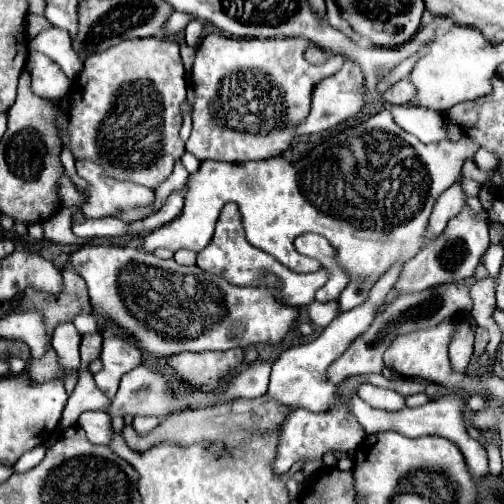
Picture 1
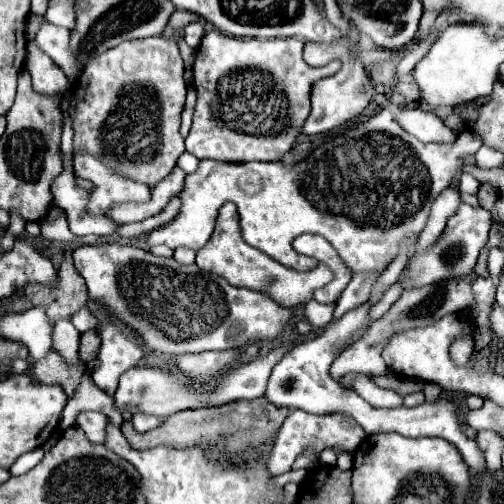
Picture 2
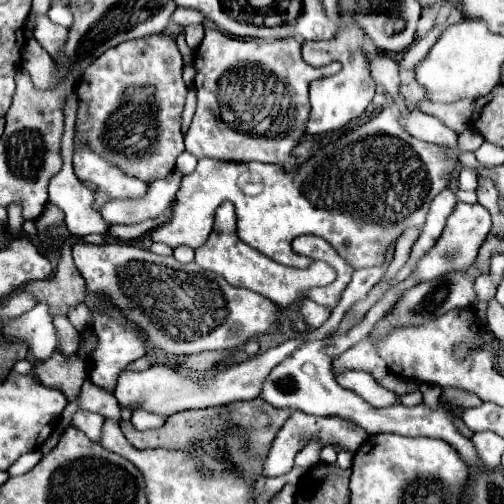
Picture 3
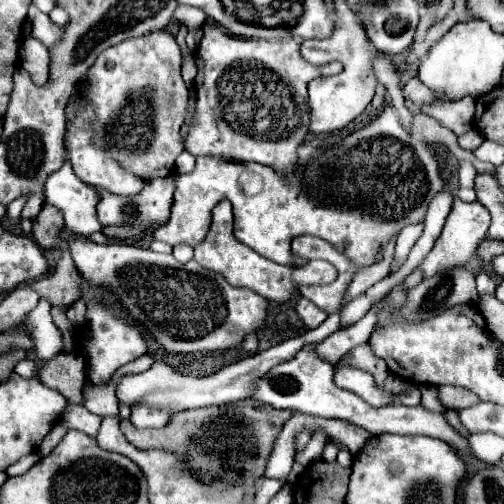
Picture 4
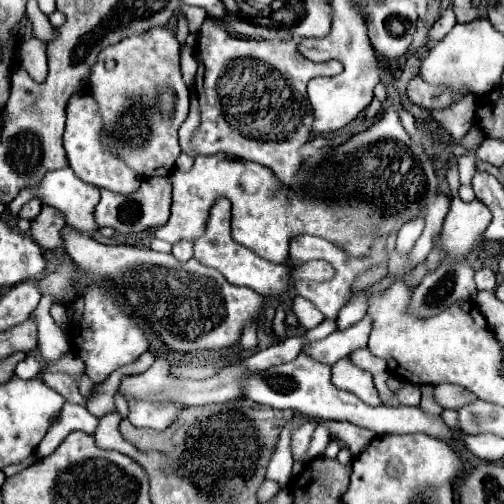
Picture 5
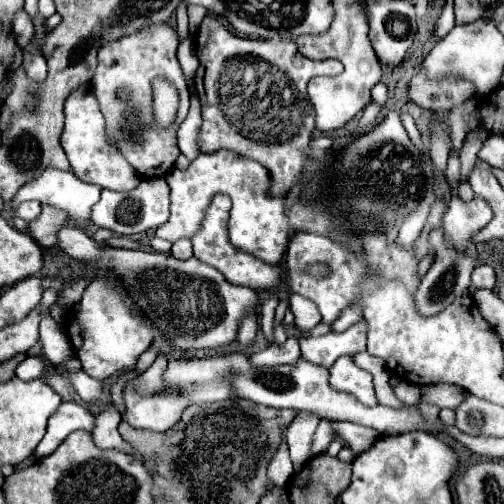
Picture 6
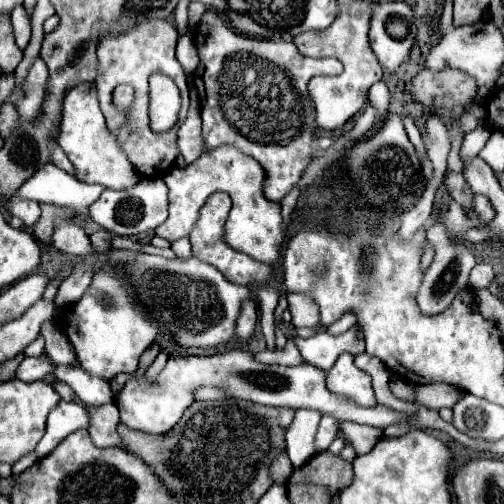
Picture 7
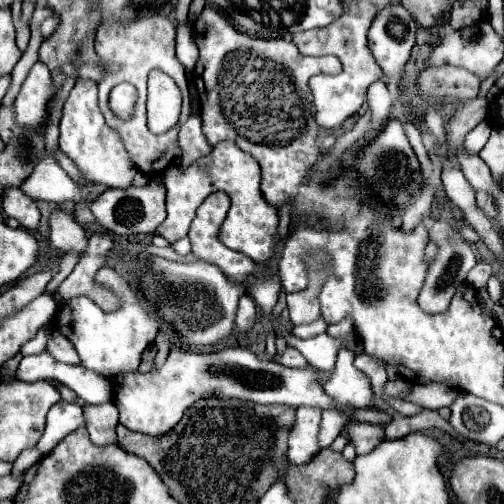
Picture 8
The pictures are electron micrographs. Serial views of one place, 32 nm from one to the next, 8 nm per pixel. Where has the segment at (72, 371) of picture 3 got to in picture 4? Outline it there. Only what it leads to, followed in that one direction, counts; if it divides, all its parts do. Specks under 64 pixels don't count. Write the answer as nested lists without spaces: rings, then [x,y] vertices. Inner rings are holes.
[[[60,354],[56,360],[48,360],[40,372],[38,378],[52,390],[58,390],[70,404],[82,404],[82,384],[86,378],[86,361],[82,356],[72,356],[72,354]]]

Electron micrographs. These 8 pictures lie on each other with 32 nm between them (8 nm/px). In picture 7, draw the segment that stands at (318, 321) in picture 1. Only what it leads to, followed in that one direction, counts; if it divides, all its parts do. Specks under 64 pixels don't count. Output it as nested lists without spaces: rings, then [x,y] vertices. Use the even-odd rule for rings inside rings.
[[[288,294],[288,310],[294,326],[312,326],[320,320],[318,304],[310,294]]]

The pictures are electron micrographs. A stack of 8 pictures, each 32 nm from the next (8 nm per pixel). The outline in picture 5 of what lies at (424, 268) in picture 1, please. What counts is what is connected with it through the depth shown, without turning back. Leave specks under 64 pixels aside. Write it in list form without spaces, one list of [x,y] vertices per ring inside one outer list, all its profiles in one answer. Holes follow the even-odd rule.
[[[452,198],[450,210],[444,218],[442,228],[442,240],[438,248],[432,248],[432,252],[426,258],[428,272],[440,264],[446,256],[468,256],[470,250],[478,244],[480,232],[490,224],[492,212],[482,200],[472,202],[460,202],[460,198]]]

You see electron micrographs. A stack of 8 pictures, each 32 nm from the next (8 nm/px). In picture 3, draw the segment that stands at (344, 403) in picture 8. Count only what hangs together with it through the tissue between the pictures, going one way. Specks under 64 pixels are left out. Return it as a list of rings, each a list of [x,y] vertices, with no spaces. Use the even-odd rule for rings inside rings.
[[[344,370],[336,376],[336,382],[342,388],[348,388],[362,396],[372,406],[392,406],[398,402],[398,396],[386,388],[382,388],[370,374],[358,370]]]

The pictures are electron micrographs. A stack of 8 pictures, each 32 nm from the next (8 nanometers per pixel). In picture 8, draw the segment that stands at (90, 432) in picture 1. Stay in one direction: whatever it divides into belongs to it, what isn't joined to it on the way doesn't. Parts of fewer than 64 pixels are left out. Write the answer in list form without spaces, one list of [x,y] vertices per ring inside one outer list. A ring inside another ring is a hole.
[[[60,400],[58,404],[54,404],[48,412],[46,418],[46,430],[44,436],[40,438],[40,442],[36,444],[38,450],[42,454],[48,454],[66,434],[70,434],[74,428],[82,426],[84,418],[82,418],[82,408],[78,404],[68,404],[64,400]]]

